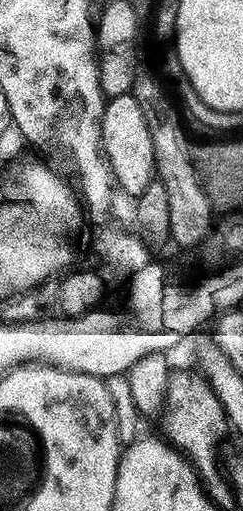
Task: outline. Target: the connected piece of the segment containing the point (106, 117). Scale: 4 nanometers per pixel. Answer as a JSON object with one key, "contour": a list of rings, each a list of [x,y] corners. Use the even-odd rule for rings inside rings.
{"contour":[[[126,92],[106,103],[102,114],[100,138],[103,154],[123,190],[136,198],[145,195],[155,178],[154,152],[143,110],[132,93]]]}

